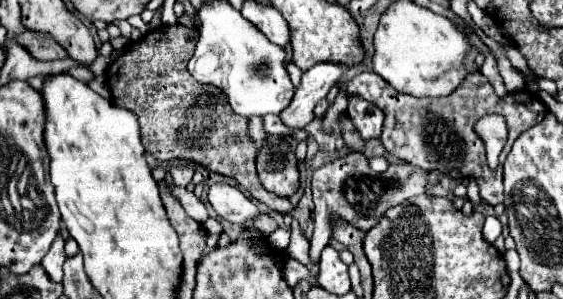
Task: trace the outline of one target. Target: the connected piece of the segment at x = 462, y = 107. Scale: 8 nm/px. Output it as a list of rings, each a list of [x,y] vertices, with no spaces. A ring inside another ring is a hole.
[[[361,73],[353,81],[347,83],[345,87],[347,97],[361,97],[373,105],[377,105],[383,115],[383,133],[381,133],[381,143],[383,147],[393,153],[397,159],[411,163],[415,167],[421,167],[425,171],[439,171],[445,175],[451,175],[455,181],[463,181],[469,177],[477,179],[479,193],[483,201],[489,205],[499,205],[503,203],[503,169],[499,167],[497,171],[491,171],[487,167],[485,159],[485,145],[473,131],[475,121],[481,115],[487,113],[499,113],[505,117],[507,127],[509,127],[509,141],[501,153],[501,161],[511,151],[513,141],[533,125],[541,123],[545,119],[547,105],[541,103],[537,93],[527,93],[527,91],[515,91],[513,95],[497,97],[489,79],[483,73],[473,73],[463,81],[463,87],[459,91],[453,91],[447,97],[411,97],[395,91],[385,79],[381,79],[377,73]]]

